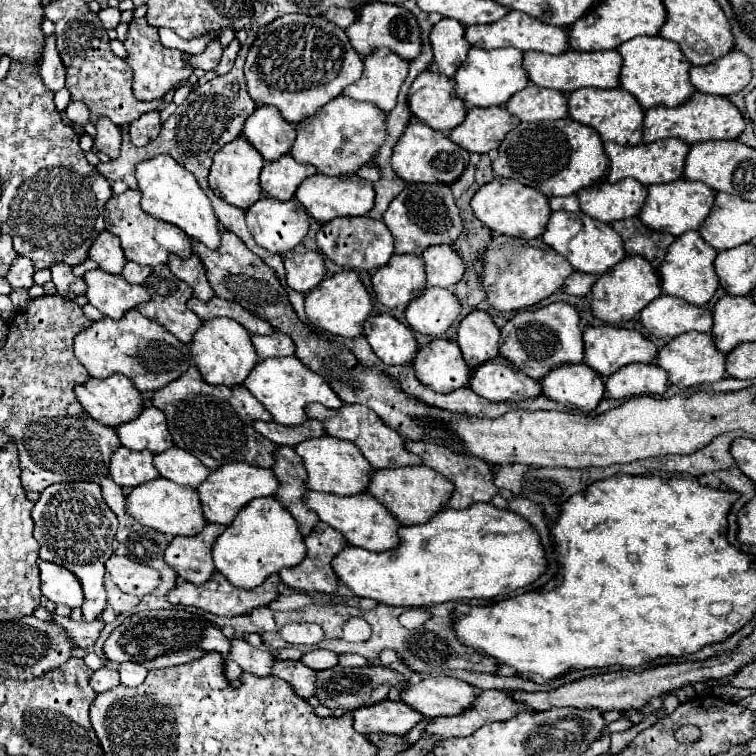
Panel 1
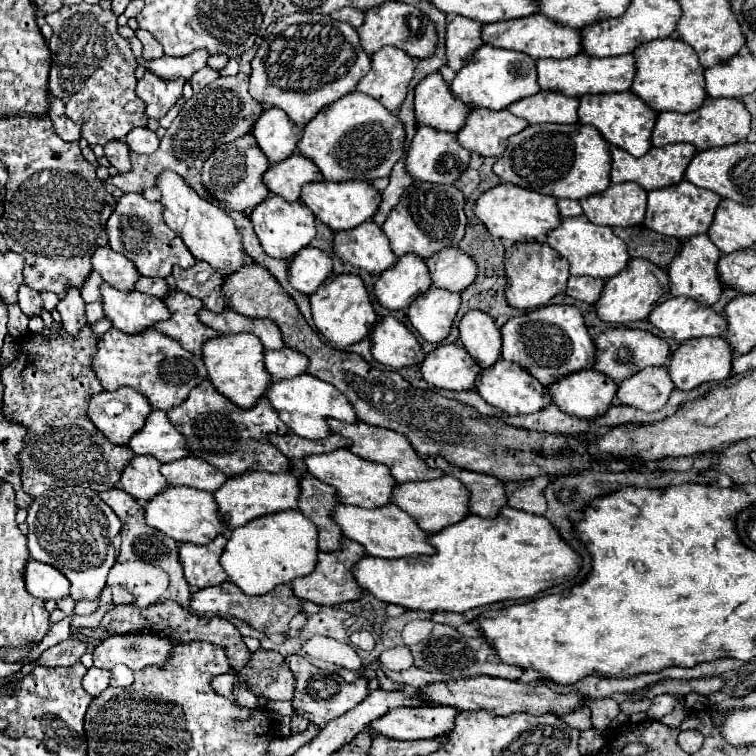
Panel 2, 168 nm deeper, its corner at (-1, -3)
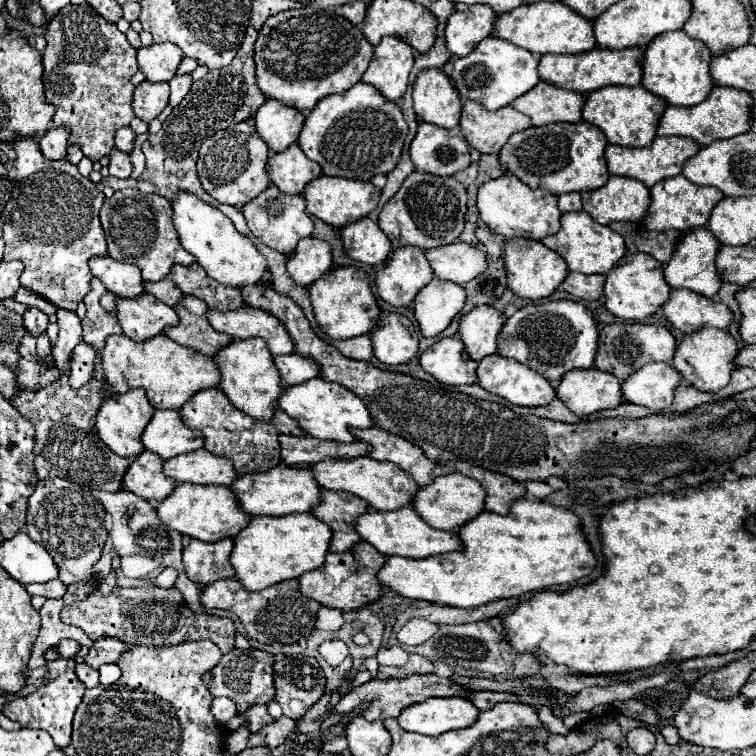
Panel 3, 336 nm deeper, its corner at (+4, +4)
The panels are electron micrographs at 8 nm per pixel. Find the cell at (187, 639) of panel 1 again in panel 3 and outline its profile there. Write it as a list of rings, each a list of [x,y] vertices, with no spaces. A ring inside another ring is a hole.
[[[105,636],[105,638],[93,642],[93,646],[89,648],[89,654],[85,656],[85,662],[93,668],[101,668],[107,662],[117,662],[129,648],[131,648],[131,644]]]

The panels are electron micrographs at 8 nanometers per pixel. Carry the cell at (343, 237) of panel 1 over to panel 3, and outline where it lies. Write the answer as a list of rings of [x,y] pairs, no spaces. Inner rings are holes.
[[[361,218],[341,228],[341,240],[347,256],[369,266],[385,264],[391,254],[391,242],[371,218]]]

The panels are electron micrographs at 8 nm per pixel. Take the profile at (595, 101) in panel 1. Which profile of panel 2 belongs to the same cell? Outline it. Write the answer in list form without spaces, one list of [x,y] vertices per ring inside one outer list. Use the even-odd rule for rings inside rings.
[[[632,91],[608,93],[608,95],[584,95],[584,97],[580,97],[578,115],[580,115],[580,123],[594,125],[608,143],[628,151],[634,157],[646,155],[650,151],[650,147],[652,147],[650,137],[652,137],[652,127],[656,123],[658,113],[654,109],[650,109]]]

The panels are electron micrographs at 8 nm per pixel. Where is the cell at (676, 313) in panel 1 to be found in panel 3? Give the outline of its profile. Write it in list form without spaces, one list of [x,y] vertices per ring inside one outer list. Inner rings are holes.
[[[671,290],[669,300],[661,306],[663,316],[673,328],[683,334],[693,334],[701,328],[727,328],[733,320],[733,312],[693,290]]]

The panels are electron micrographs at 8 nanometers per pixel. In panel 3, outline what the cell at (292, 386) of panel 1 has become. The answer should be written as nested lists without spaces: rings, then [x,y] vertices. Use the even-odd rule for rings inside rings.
[[[311,378],[303,384],[295,384],[285,388],[285,392],[279,396],[279,406],[299,422],[299,426],[313,438],[319,440],[337,440],[337,442],[353,442],[355,436],[351,436],[351,428],[369,428],[373,426],[371,416],[363,400],[355,396],[351,390],[335,384],[325,382],[323,378]]]

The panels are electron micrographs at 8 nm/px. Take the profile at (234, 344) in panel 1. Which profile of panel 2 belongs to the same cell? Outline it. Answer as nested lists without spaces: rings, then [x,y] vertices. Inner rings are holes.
[[[238,333],[238,335],[222,335],[218,339],[210,339],[204,345],[202,361],[208,369],[208,379],[224,397],[232,399],[242,409],[254,407],[256,399],[266,395],[272,379],[264,367],[264,347],[256,335]]]

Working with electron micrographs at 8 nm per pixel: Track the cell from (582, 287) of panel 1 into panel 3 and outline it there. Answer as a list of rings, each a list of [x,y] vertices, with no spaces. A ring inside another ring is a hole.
[[[569,272],[567,278],[563,280],[563,288],[575,298],[583,298],[583,300],[597,300],[603,294],[603,284],[605,284],[603,274],[587,276],[587,274]]]

